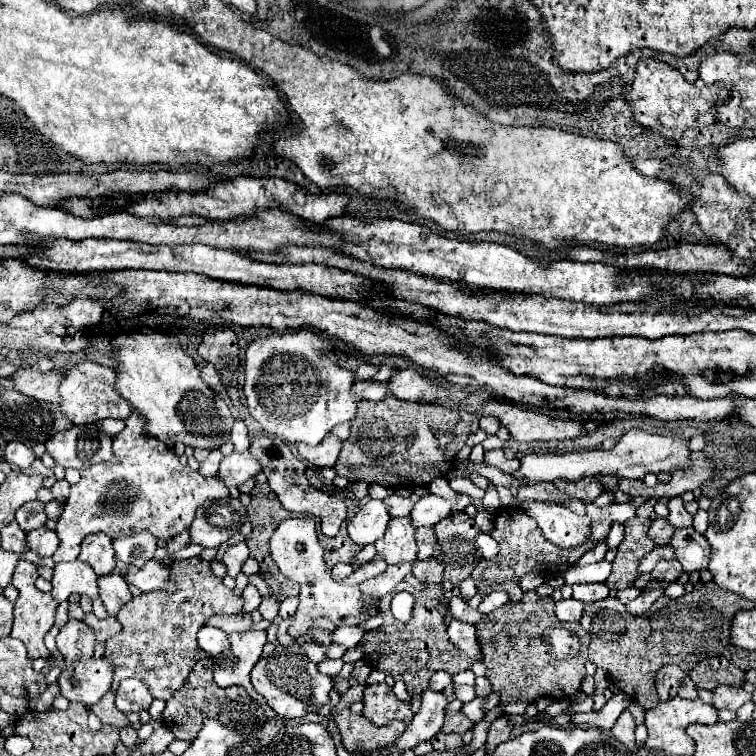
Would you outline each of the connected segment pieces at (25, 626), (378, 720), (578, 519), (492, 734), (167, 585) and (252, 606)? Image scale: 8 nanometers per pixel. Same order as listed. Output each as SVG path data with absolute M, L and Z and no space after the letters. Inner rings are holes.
M24 560L18 562L18 566L14 570L12 584L18 588L20 596L18 596L16 604L14 604L14 628L12 628L12 634L10 636L24 642L30 660L50 658L50 652L44 646L44 634L52 628L52 624L54 624L54 612L58 608L58 604L54 602L54 598L50 594L44 594L44 592L40 592L34 586L34 580L36 578L38 578L38 572L36 572L36 566L32 562L24 562Z
M384 682L376 686L366 686L362 704L362 714L376 726L388 726L386 722L390 720L402 720L404 724L410 724L414 718L410 704L398 700Z
M528 502L520 504L520 508L532 516L544 536L560 548L576 548L590 540L592 526L588 516L578 516L566 506L546 502Z
M498 718L490 724L488 728L488 740L486 740L486 752L492 752L498 744L506 742L510 738L510 732L512 732L512 726L508 724L506 718Z
M148 560L148 564L144 564L142 568L136 566L128 566L124 580L130 586L136 586L140 592L152 592L152 590L166 590L166 592L174 592L176 584L168 580L170 568L160 566L160 562L156 560Z
M248 584L248 586L244 588L244 592L242 592L242 600L244 600L244 606L242 606L244 612L252 612L252 610L256 610L256 608L260 606L260 594L258 594L256 586Z

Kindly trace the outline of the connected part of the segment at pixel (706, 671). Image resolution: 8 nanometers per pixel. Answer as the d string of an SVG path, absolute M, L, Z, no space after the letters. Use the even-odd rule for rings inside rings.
M706 658L704 662L696 664L696 668L692 668L688 676L696 684L696 688L704 690L714 690L720 684L742 686L744 682L744 672L738 666L730 664L726 658Z

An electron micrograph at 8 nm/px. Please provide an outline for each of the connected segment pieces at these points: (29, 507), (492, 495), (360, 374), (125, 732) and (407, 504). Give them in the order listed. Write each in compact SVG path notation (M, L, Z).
M32 500L28 504L24 504L22 508L18 508L16 512L16 522L24 532L36 530L40 526L44 526L46 522L46 512L44 512L44 504Z
M490 484L485 490L485 496L483 498L483 506L488 512L494 512L496 508L501 508L500 499L497 494L497 490L493 484Z
M360 364L356 368L354 376L356 376L356 380L370 380L376 372L378 372L378 366L374 366L374 364Z
M126 726L126 728L120 730L120 740L122 740L122 744L124 744L126 748L134 750L136 744L138 744L138 734L136 734L136 730L134 730L132 726Z
M398 494L384 498L384 504L388 504L390 516L408 516L412 506L414 506L410 498L404 498L404 496L398 496Z

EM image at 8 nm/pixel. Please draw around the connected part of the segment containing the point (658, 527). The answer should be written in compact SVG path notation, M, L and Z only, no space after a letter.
M656 518L656 520L650 524L648 534L650 534L650 540L654 540L654 544L666 546L666 544L670 542L674 530L676 530L676 528L674 528L666 518Z

